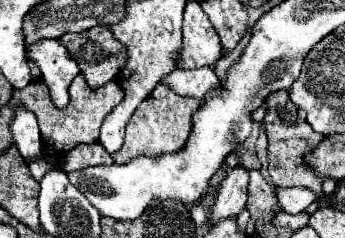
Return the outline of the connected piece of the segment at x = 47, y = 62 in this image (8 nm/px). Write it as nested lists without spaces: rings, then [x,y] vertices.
[[[43,39],[35,45],[29,45],[27,57],[35,61],[41,69],[41,77],[51,89],[53,103],[63,109],[69,103],[69,85],[73,77],[79,73],[75,59],[69,55],[67,47],[57,39]]]

